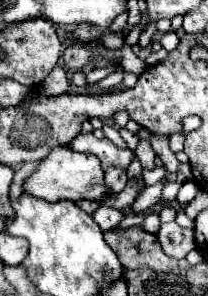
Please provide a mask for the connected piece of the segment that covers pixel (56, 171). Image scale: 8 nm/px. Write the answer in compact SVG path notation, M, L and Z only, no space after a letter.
M55 147L49 157L45 157L39 167L35 169L35 173L31 177L25 179L23 191L45 199L45 201L81 201L81 199L89 199L89 201L103 201L107 199L111 193L111 189L105 185L103 179L103 169L101 163L97 161L95 155L85 155L85 153L77 153L69 147Z

